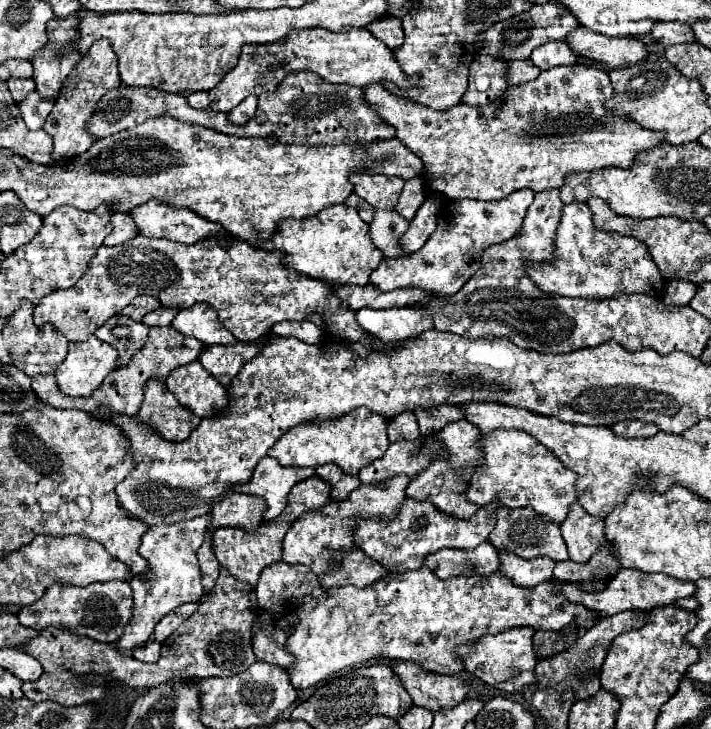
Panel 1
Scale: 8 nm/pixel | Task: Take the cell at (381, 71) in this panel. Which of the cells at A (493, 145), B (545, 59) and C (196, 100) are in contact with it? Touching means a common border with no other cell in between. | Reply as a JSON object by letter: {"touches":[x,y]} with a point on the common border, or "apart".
{"A":{"touches":[372,84]},"B":"apart","C":{"touches":[209,99]}}

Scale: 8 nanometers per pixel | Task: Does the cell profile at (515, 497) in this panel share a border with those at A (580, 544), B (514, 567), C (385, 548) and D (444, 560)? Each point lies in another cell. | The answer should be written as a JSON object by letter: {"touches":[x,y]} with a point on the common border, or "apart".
{"A":{"touches":[568,512]},"B":"apart","C":{"touches":[491,503]},"D":"apart"}

